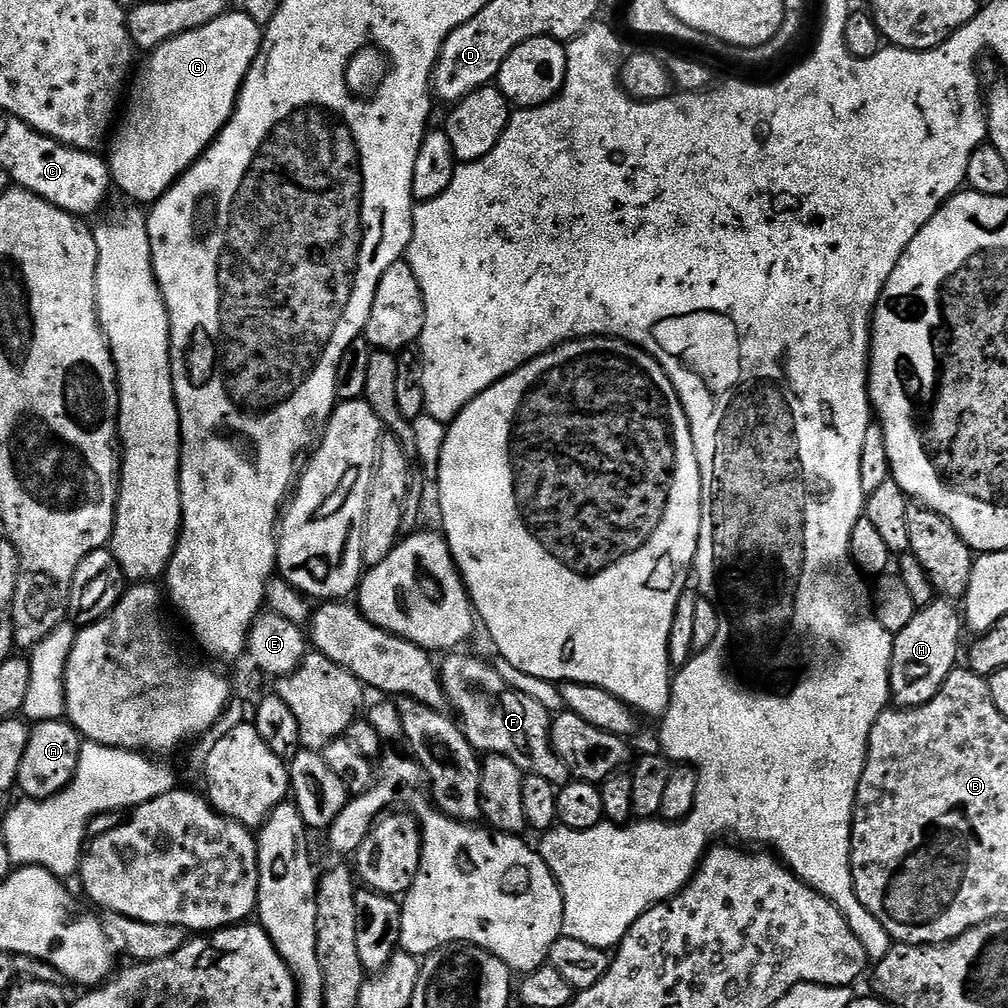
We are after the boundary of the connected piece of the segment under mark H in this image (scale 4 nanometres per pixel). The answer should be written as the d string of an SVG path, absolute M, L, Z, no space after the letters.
M937 598L930 606L917 610L914 619L907 624L906 630L895 633L892 641L890 696L900 708L917 708L923 704L929 704L940 693L946 678L958 664L956 655L960 652L960 628L962 632L961 609L947 598Z

